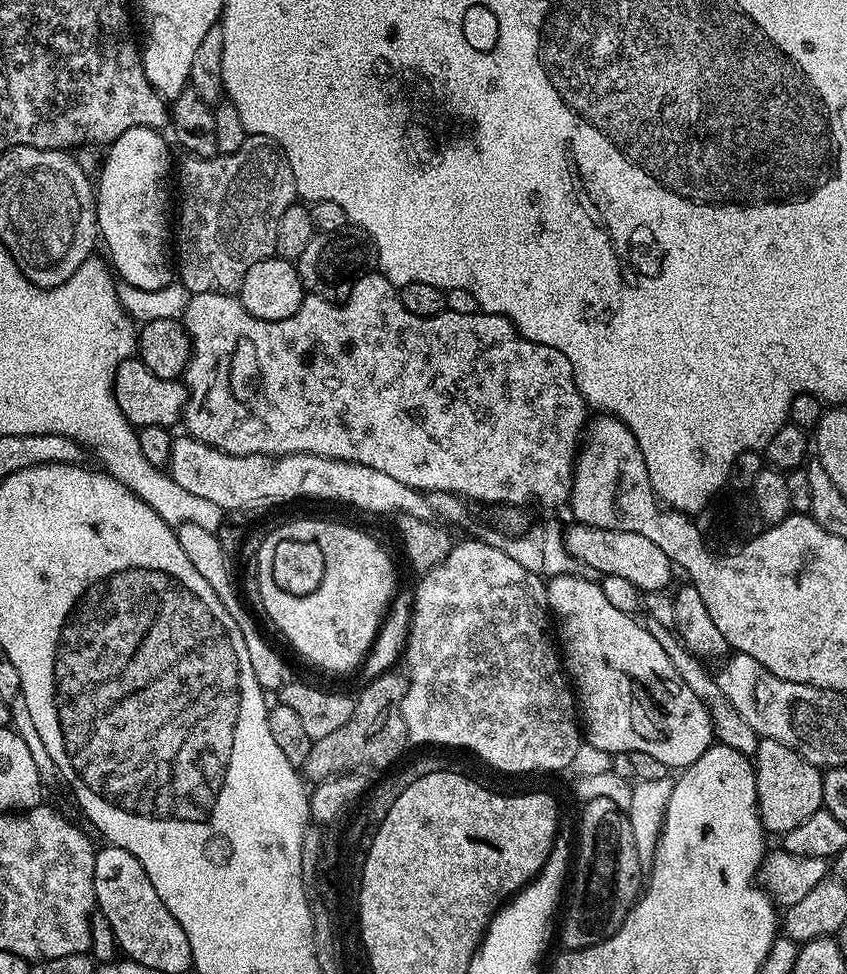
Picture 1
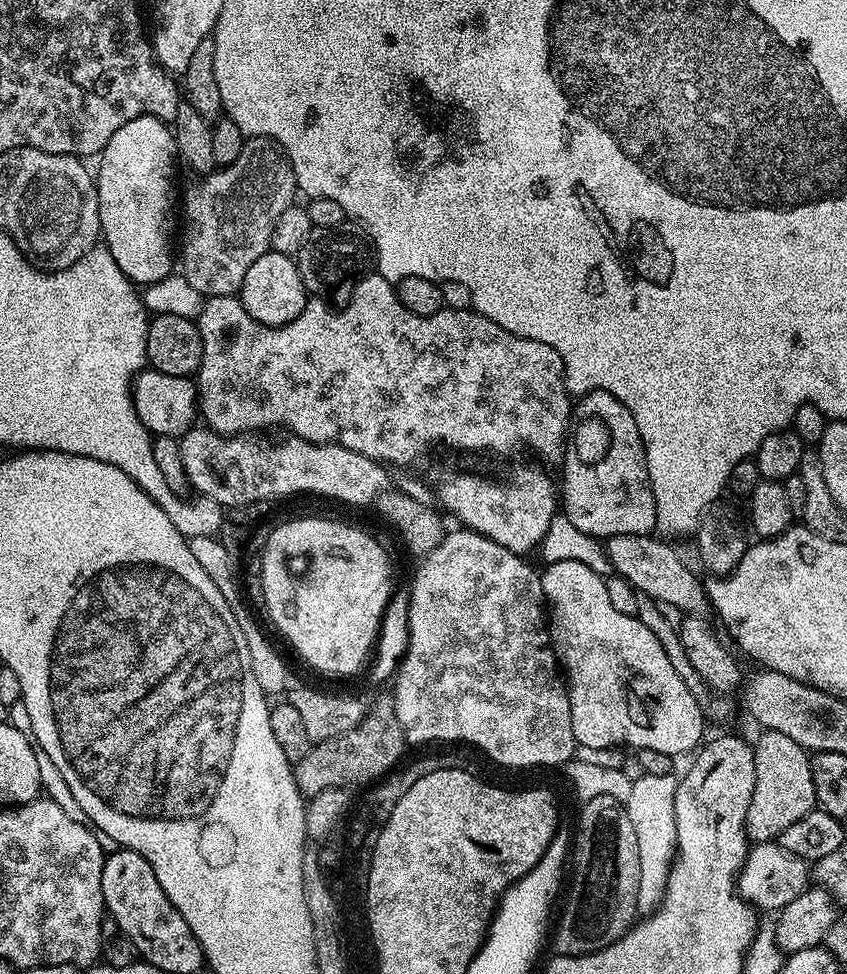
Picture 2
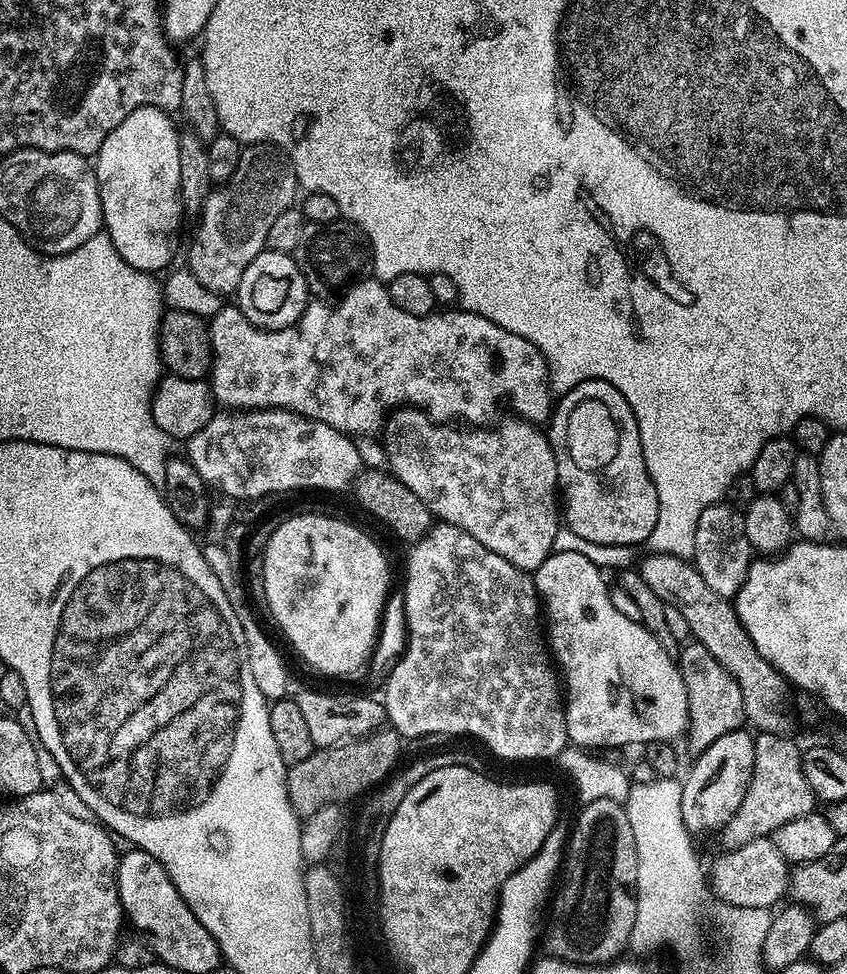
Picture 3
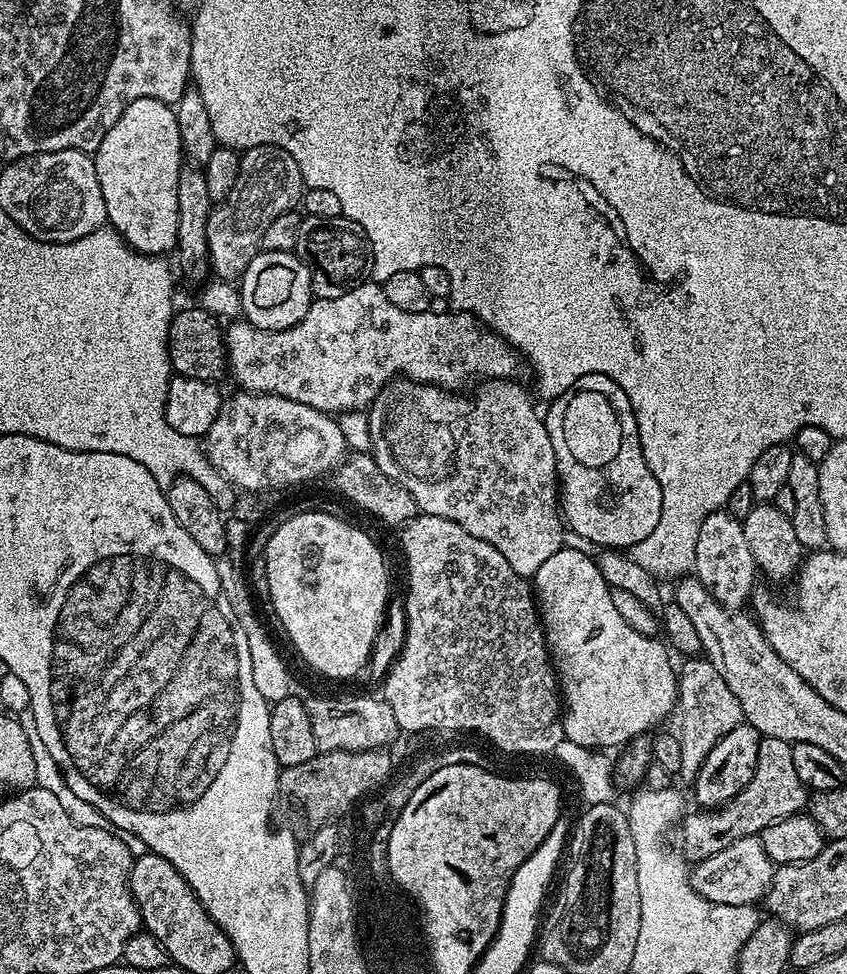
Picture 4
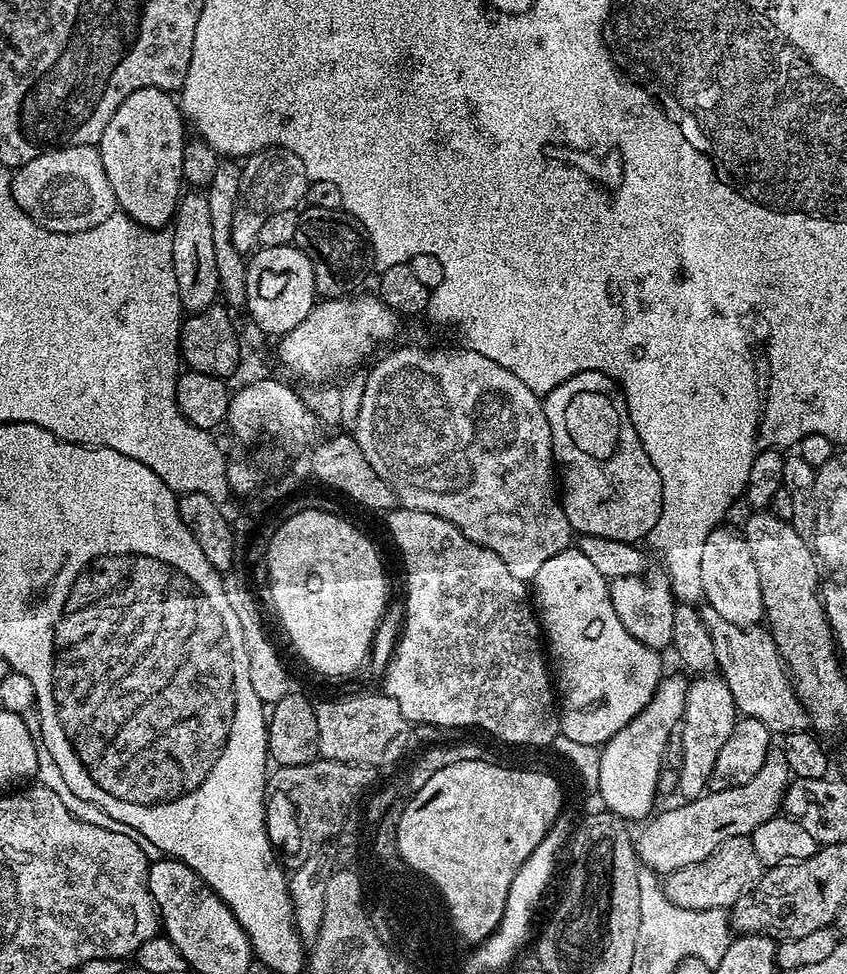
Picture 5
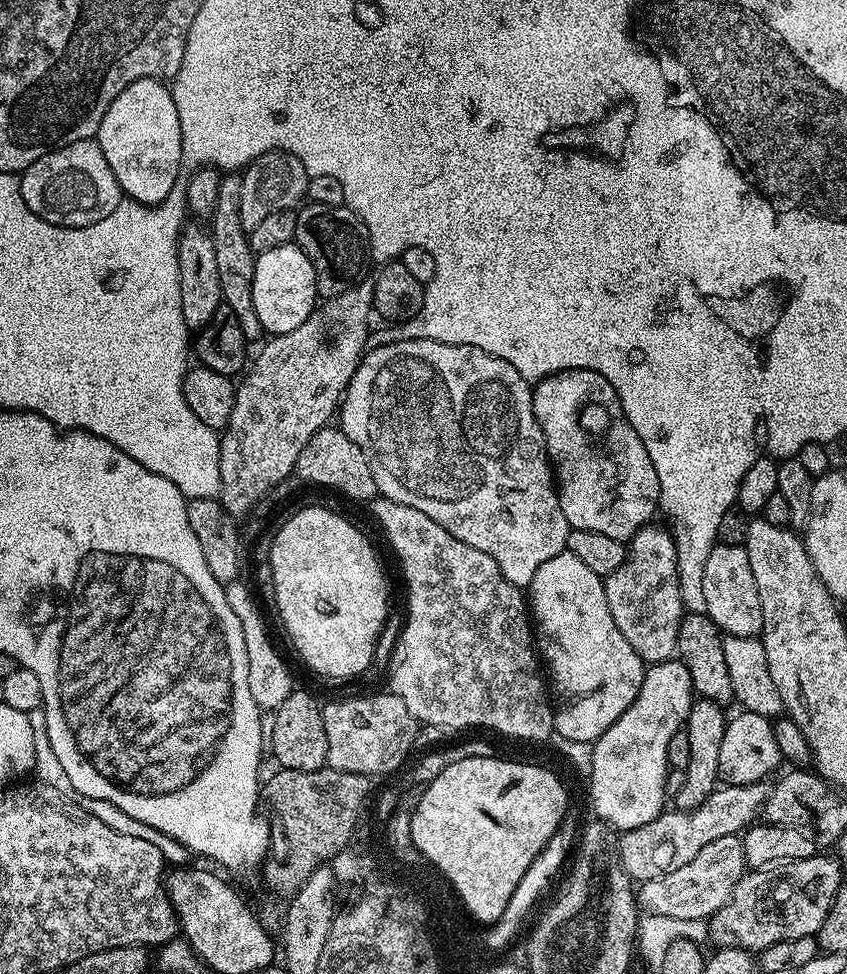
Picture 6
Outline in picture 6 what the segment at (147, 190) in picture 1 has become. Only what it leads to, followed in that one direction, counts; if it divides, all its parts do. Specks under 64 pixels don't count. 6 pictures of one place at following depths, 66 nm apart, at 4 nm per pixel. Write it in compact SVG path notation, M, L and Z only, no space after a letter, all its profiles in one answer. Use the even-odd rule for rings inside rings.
M138 78L138 82L130 82L130 86L126 86L114 102L110 102L110 110L106 110L94 139L100 145L102 154L106 154L106 162L110 162L110 170L114 170L114 178L118 178L120 191L127 199L155 206L177 187L179 180L176 179L184 164L182 126L178 122L178 106L174 106L172 89L165 81Z

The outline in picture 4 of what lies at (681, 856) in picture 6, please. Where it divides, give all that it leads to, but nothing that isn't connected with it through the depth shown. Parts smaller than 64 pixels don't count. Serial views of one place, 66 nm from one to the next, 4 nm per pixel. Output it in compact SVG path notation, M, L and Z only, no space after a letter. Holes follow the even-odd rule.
M763 737L760 741L760 757L754 770L754 778L746 782L746 786L732 800L721 804L719 808L711 810L695 810L683 817L682 829L684 828L684 848L682 852L689 861L699 862L710 858L712 854L717 854L720 850L729 846L732 842L747 836L759 836L761 830L778 822L782 818L790 818L805 811L810 795L809 789L798 778L798 773L794 771L794 754L792 745L787 744L782 738Z

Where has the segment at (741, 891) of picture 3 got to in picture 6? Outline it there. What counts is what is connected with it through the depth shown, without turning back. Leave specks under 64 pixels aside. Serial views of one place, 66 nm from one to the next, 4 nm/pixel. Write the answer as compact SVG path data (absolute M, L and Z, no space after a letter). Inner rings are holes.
M738 834L723 835L702 846L697 857L681 869L645 881L637 891L637 903L649 915L678 918L679 921L706 920L729 900L746 867L743 839Z

